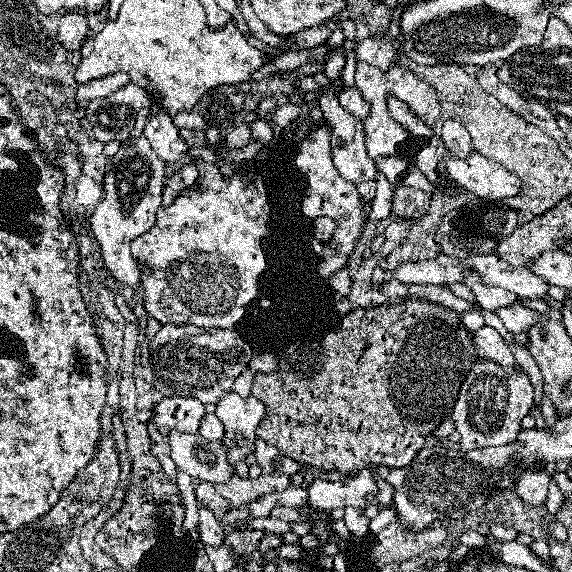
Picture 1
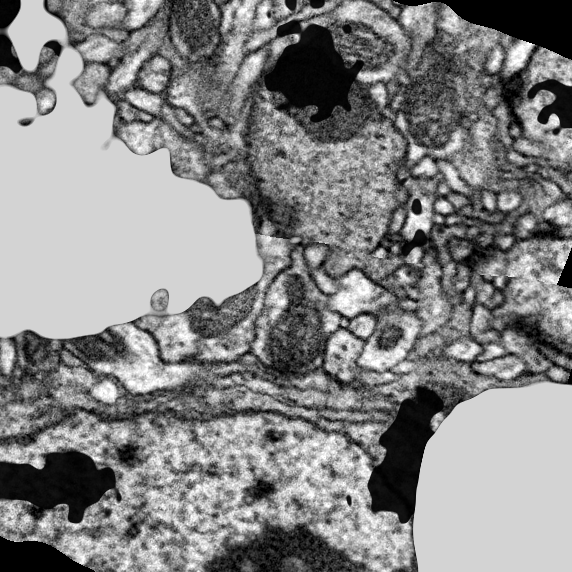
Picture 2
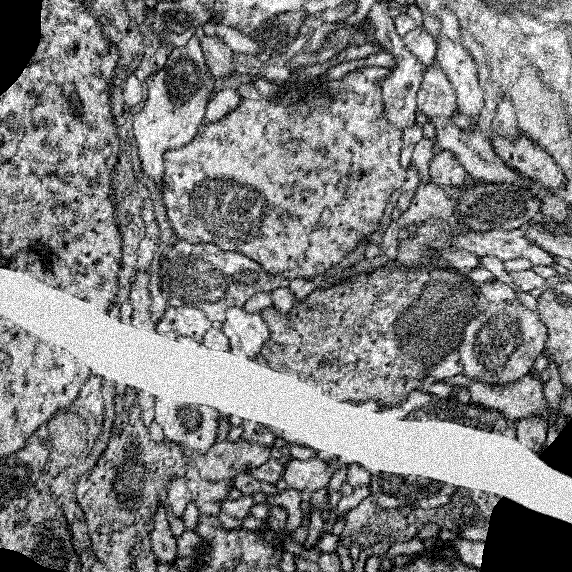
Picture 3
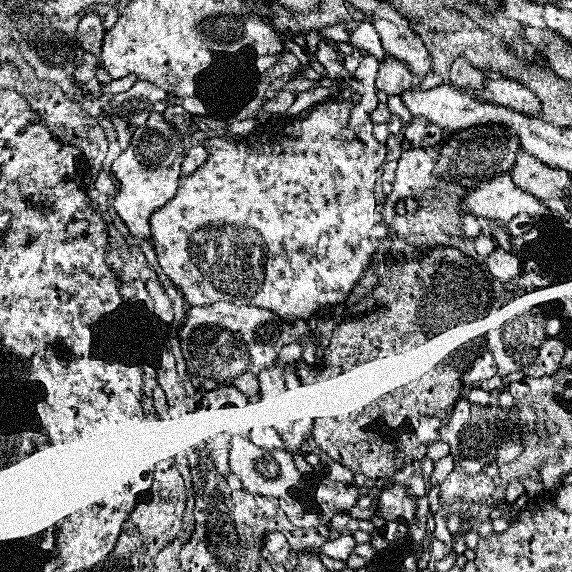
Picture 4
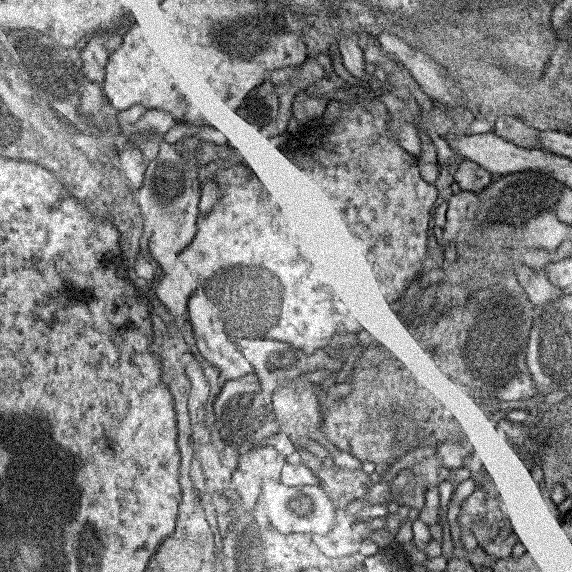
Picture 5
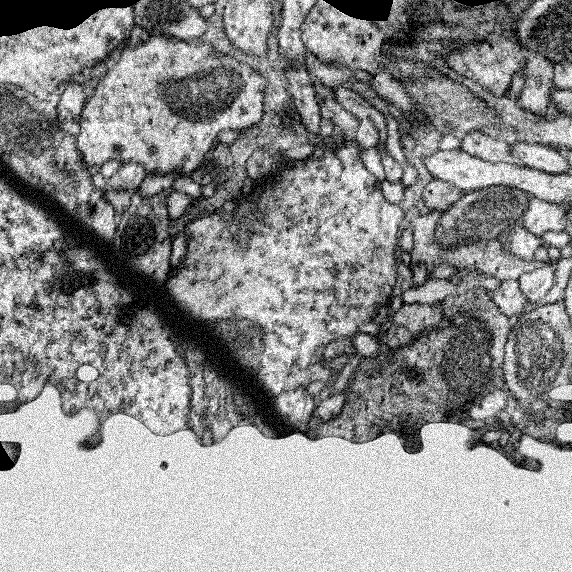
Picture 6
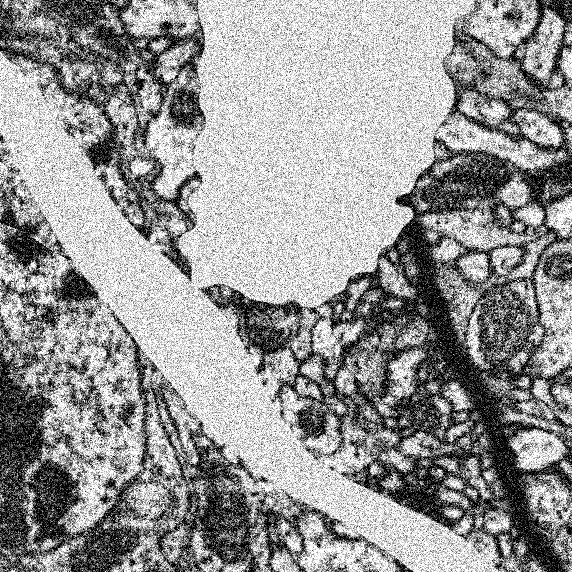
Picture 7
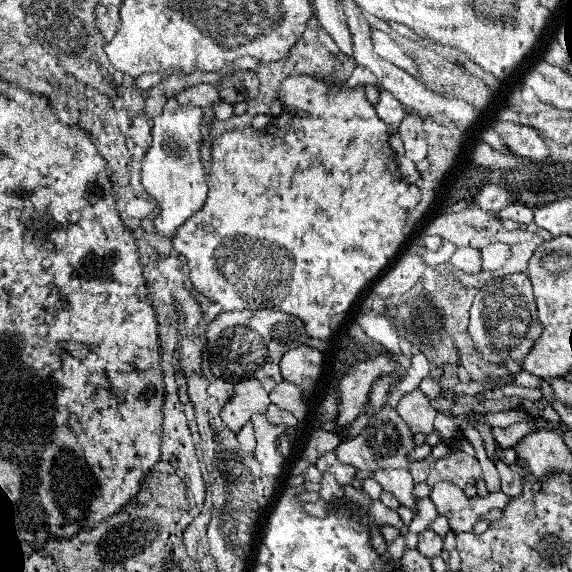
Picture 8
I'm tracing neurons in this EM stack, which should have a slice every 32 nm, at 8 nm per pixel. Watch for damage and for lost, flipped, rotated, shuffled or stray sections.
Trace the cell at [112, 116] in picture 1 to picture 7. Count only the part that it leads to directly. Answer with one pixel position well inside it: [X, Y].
[165, 66]

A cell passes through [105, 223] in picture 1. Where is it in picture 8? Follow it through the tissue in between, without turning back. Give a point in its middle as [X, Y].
[173, 176]

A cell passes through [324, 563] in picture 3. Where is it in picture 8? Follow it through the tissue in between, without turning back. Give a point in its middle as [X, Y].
[430, 545]

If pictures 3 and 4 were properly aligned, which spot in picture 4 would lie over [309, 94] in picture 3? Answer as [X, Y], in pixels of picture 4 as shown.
[277, 138]

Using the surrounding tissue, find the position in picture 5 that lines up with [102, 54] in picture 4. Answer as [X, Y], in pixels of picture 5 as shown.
[105, 83]

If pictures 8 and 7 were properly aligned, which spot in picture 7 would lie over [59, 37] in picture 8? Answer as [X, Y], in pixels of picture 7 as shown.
[70, 5]

